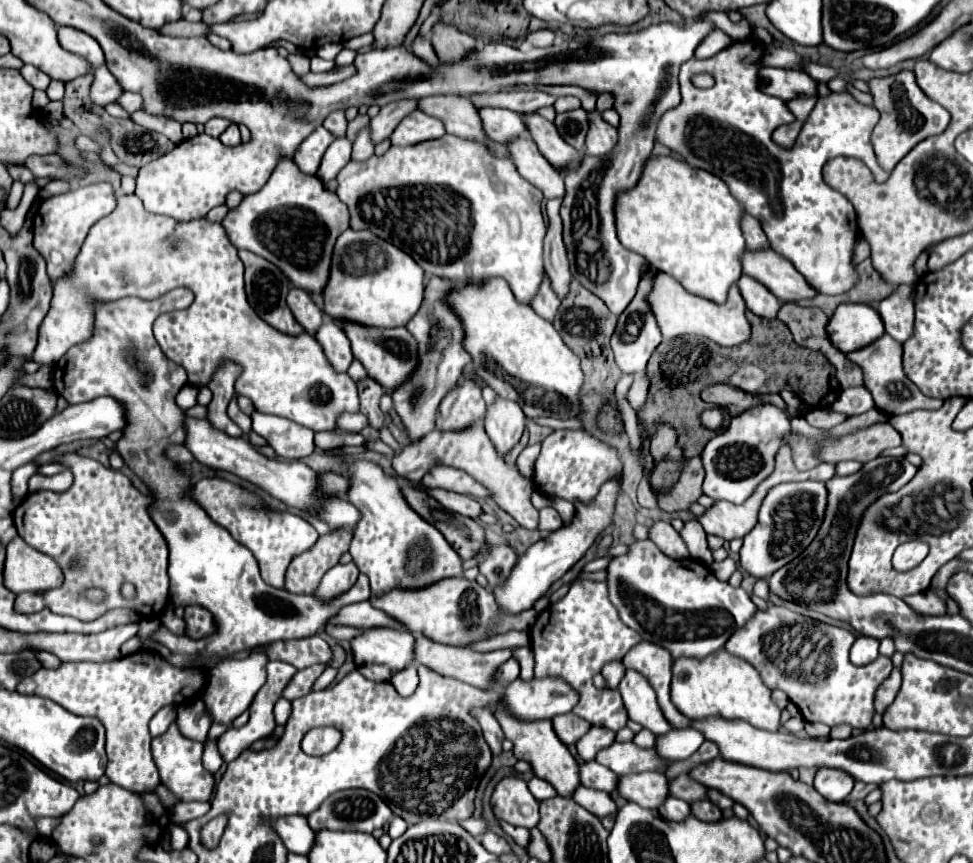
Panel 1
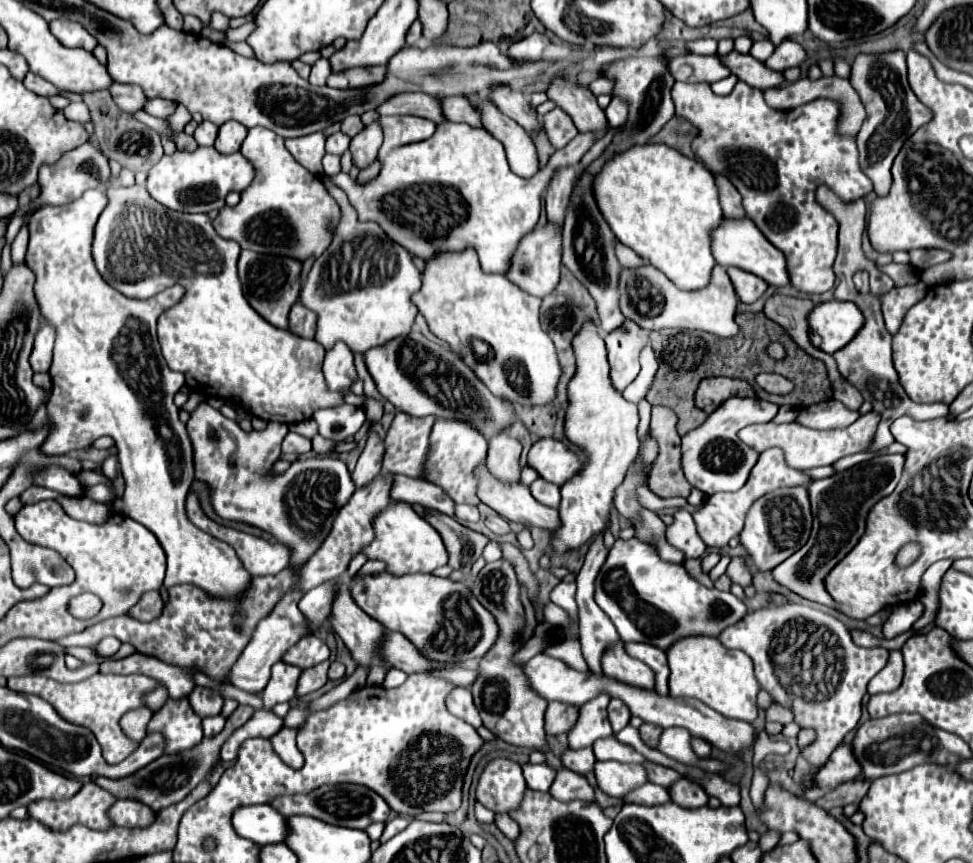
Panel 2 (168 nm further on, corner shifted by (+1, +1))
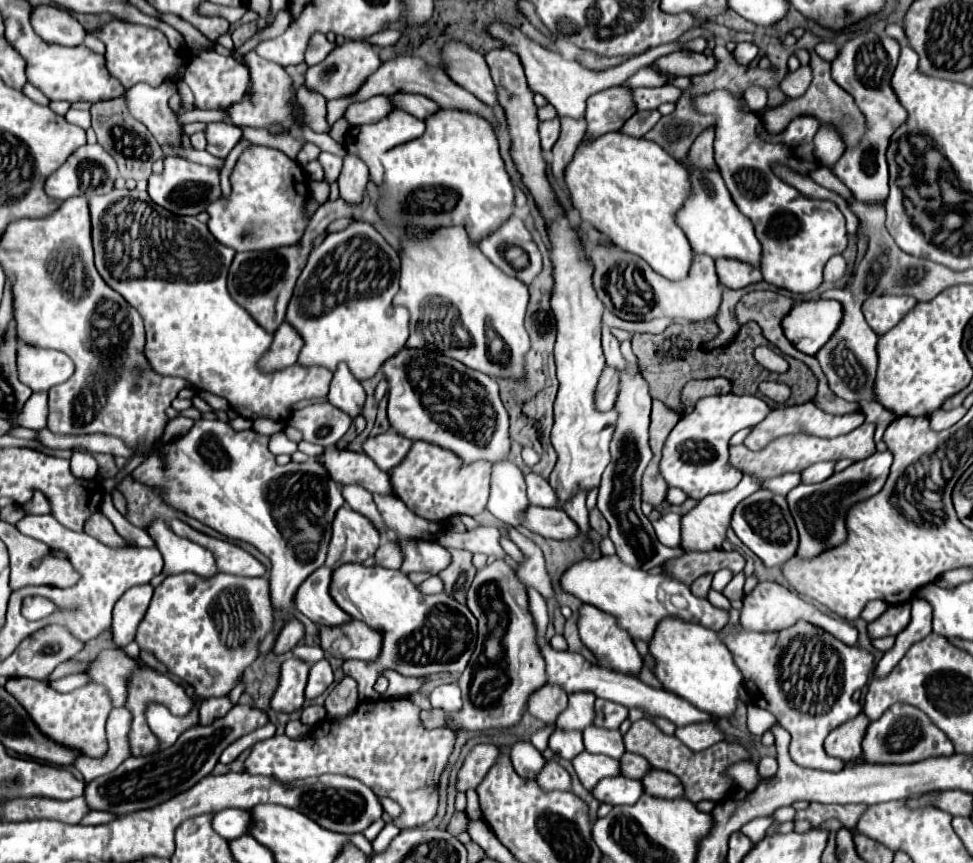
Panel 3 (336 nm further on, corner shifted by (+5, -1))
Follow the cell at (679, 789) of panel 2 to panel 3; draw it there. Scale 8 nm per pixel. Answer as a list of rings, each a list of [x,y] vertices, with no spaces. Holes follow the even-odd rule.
[[[650,769],[650,773],[646,773],[646,777],[642,777],[642,785],[644,785],[646,793],[654,795],[654,797],[674,799],[674,797],[684,795],[684,787],[678,781],[678,777],[670,775],[668,771],[660,771],[660,769]]]

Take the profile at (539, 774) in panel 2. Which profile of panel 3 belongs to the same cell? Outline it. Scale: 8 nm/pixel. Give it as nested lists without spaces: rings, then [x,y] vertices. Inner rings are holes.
[[[518,741],[512,745],[512,765],[516,769],[518,775],[526,777],[526,779],[536,779],[538,771],[542,769],[542,765],[546,763],[542,753],[530,743],[530,741]]]

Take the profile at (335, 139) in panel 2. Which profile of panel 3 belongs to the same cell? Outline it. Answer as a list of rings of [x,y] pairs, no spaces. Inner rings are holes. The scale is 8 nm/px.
[[[320,153],[318,163],[320,163],[322,169],[324,169],[324,181],[326,181],[328,185],[332,185],[332,183],[338,179],[340,171],[342,171],[342,159],[336,157],[336,155],[332,155],[332,153]]]

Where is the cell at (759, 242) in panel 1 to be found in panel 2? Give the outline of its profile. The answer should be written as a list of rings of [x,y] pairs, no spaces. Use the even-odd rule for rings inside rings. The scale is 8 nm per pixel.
[[[714,175],[718,181],[718,189],[720,189],[720,205],[722,211],[728,219],[744,219],[746,211],[742,207],[742,199],[740,193],[736,191],[736,187],[722,175]]]

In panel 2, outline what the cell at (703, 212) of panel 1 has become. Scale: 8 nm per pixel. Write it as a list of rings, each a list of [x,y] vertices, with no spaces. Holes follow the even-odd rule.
[[[658,143],[634,147],[632,151],[624,151],[622,155],[616,155],[610,163],[606,163],[598,179],[594,179],[594,195],[604,219],[610,223],[610,229],[614,231],[618,241],[636,251],[650,265],[660,269],[668,279],[676,283],[678,289],[692,291],[710,283],[710,275],[716,265],[710,251],[710,231],[720,227],[724,215],[716,179],[702,163],[690,157],[682,157],[672,147]]]

